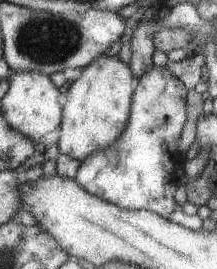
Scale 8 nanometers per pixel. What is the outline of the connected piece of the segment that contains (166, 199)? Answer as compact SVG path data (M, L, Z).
M167 65L154 66L150 72L146 72L138 81L132 118L127 131L120 136L114 146L104 148L102 152L94 152L90 158L87 158L81 164L82 168L80 168L76 180L88 192L92 192L112 204L120 205L128 210L146 209L170 218L176 210L181 209L180 201L176 200L176 193L181 187L177 182L178 166L183 165L178 142L183 139L184 128L188 124L187 98L190 91L182 78Z

